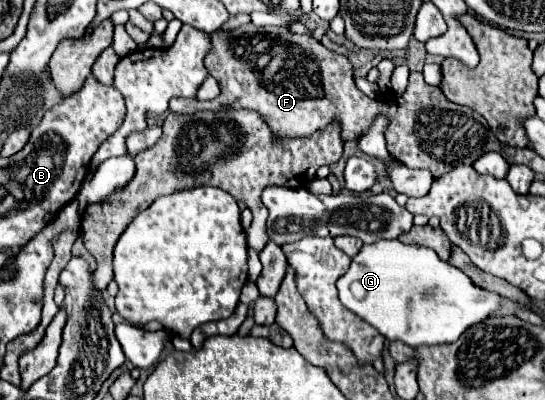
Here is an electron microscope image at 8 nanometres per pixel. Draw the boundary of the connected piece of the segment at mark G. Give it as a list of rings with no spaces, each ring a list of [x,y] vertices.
[[[399,240],[363,246],[349,270],[337,280],[337,290],[343,306],[377,328],[387,340],[401,340],[407,346],[455,342],[469,326],[489,318],[501,306],[495,292],[477,288],[431,248],[405,246]]]

